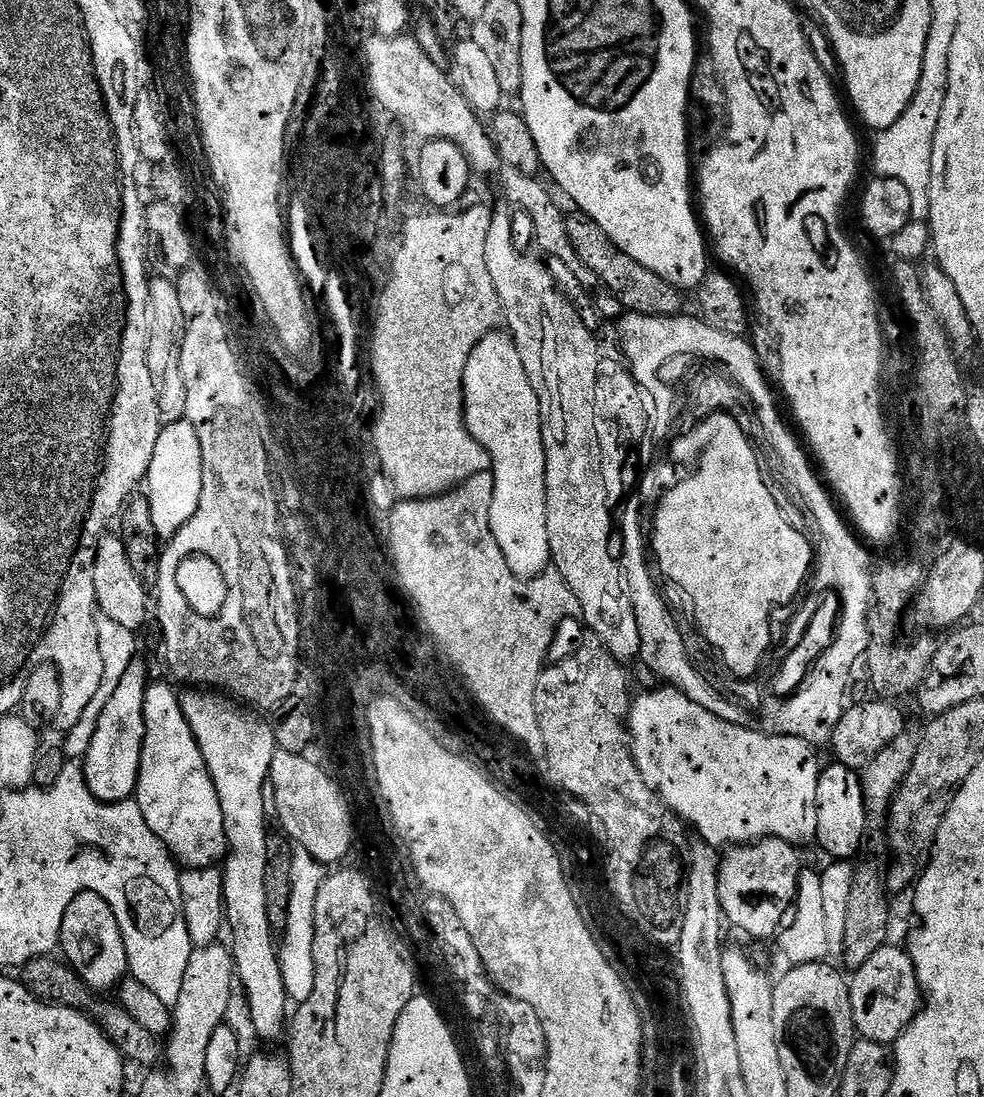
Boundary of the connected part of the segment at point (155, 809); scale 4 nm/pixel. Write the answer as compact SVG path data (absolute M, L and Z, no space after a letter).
M153 683L144 703L146 734L144 735L144 765L134 797L150 830L159 838L181 865L192 870L208 870L229 854L227 832L224 829L223 808L216 793L215 782L208 770L204 752L188 724L181 697L168 684Z

